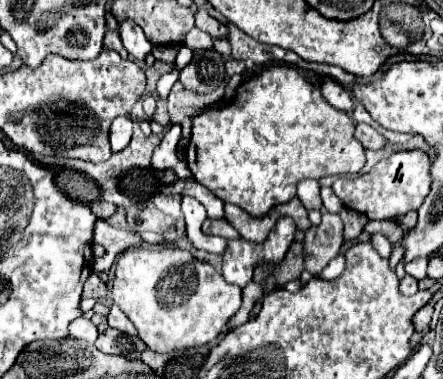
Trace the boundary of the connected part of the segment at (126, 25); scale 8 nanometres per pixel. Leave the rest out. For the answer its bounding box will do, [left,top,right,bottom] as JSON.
[118,20,152,58]

